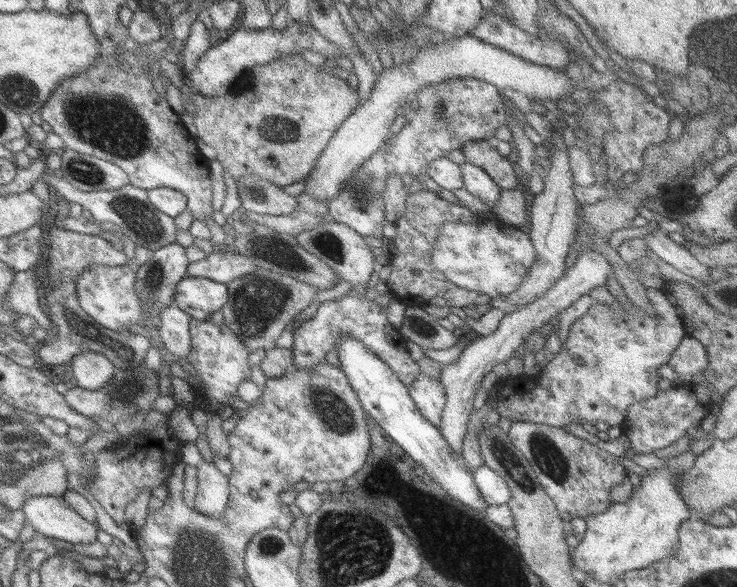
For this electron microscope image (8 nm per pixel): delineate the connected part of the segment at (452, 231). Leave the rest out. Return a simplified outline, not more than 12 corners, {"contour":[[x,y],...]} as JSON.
{"contour":[[448,223],[432,264],[457,288],[508,297],[536,262],[528,229]]}

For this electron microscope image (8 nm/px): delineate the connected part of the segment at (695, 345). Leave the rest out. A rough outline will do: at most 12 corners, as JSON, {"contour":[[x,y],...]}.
{"contour":[[686,336],[668,366],[688,385],[708,367],[708,354]]}

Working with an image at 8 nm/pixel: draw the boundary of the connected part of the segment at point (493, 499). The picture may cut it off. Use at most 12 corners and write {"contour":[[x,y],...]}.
{"contour":[[484,464],[474,482],[488,506],[508,504],[512,492],[504,478]]}

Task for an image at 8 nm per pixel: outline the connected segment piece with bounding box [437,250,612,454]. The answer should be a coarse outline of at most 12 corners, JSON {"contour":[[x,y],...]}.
{"contour":[[596,251],[541,296],[505,314],[441,367],[446,404],[437,427],[461,453],[484,377],[548,320],[605,287],[612,268]]}

